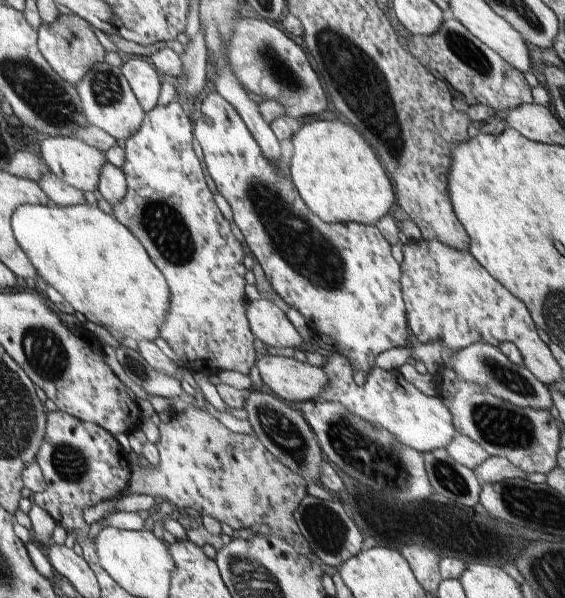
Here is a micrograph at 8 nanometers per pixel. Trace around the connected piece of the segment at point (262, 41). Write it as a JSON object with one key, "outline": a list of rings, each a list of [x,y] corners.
{"outline":[[[237,19],[229,43],[229,64],[250,95],[276,100],[285,107],[285,115],[298,119],[320,115],[328,107],[318,73],[310,67],[306,53],[278,27],[265,19]]]}

